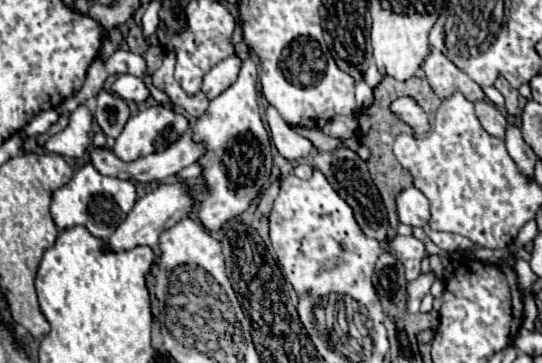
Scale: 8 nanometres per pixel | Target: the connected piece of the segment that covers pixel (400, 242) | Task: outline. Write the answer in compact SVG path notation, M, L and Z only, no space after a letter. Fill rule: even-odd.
M397 236L389 242L389 250L405 264L407 280L411 282L417 276L417 266L421 264L421 258L427 254L423 244L415 236Z

